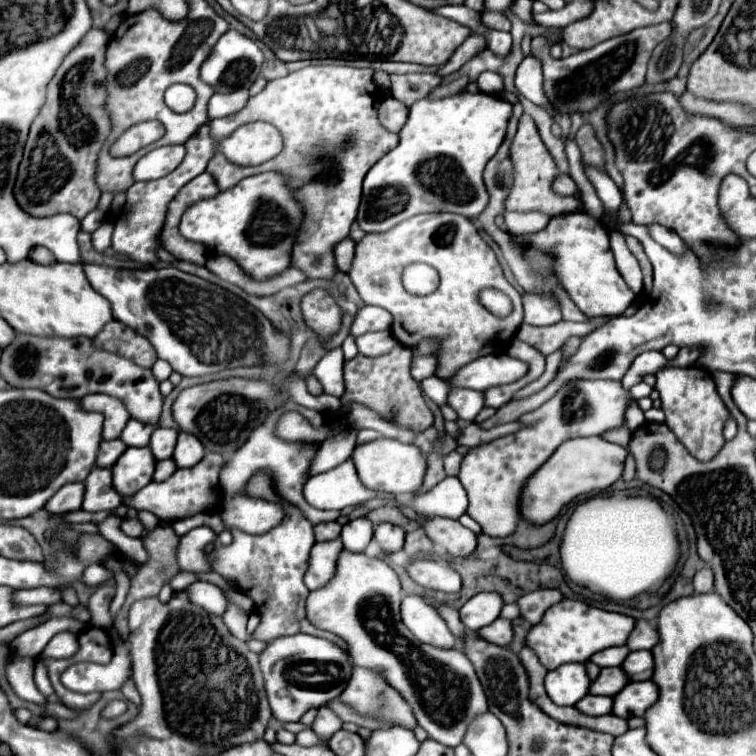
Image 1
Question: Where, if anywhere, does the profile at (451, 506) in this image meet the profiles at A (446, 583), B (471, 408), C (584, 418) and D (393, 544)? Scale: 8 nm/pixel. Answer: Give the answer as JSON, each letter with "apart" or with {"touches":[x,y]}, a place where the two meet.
{"A":"apart","B":"apart","C":{"touches":[465,491]},"D":"apart"}

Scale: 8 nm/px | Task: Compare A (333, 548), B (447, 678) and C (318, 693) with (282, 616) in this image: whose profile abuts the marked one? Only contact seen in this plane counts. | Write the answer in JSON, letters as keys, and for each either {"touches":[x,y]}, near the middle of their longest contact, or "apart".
{"A":{"touches":[305,567]},"B":{"touches":[321,628]},"C":{"touches":[311,635]}}

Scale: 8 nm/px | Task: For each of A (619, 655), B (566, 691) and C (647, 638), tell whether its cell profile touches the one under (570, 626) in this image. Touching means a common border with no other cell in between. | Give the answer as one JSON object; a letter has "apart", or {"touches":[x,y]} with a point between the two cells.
{"A":{"touches":[604,649]},"B":{"touches":[566,663]},"C":{"touches":[631,632]}}

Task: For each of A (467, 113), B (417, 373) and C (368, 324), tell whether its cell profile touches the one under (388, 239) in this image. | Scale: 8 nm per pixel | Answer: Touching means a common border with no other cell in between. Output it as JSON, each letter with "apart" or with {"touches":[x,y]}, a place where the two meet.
{"A":{"touches":[416,215]},"B":{"touches":[436,363]},"C":{"touches":[386,310]}}

